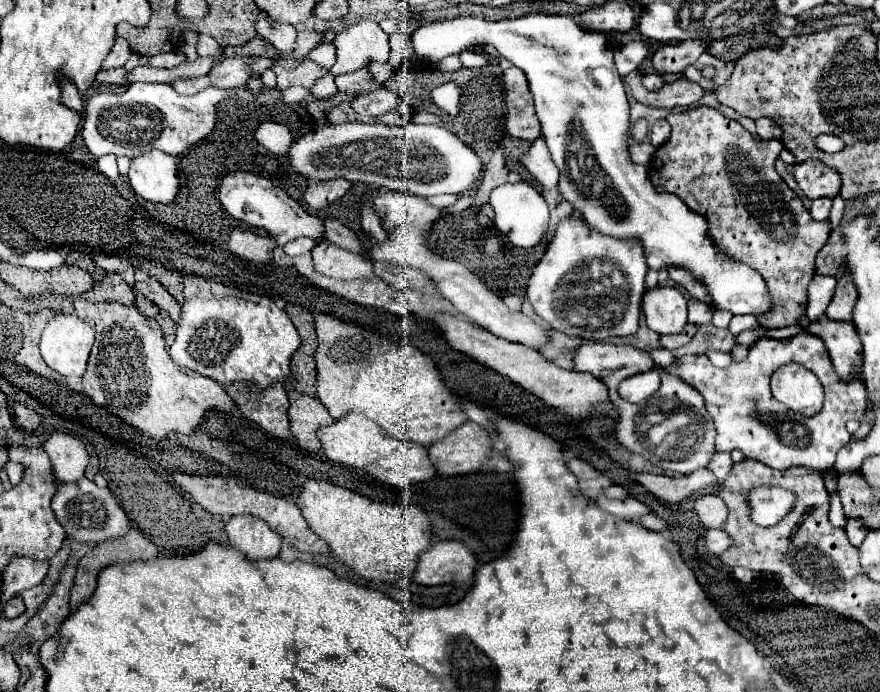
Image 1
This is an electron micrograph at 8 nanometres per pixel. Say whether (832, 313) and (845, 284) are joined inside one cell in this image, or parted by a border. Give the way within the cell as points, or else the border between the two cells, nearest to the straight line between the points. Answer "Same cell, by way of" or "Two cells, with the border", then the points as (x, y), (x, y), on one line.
Same cell, by way of (843, 301)

